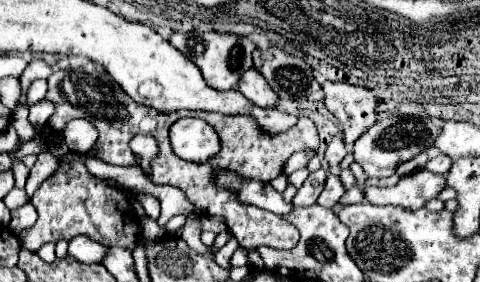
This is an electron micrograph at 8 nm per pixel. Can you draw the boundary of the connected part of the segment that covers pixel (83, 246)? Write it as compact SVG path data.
M76 236L72 242L68 242L68 254L74 260L80 260L84 264L92 264L92 262L102 262L104 256L108 254L108 248L92 242L84 236Z

